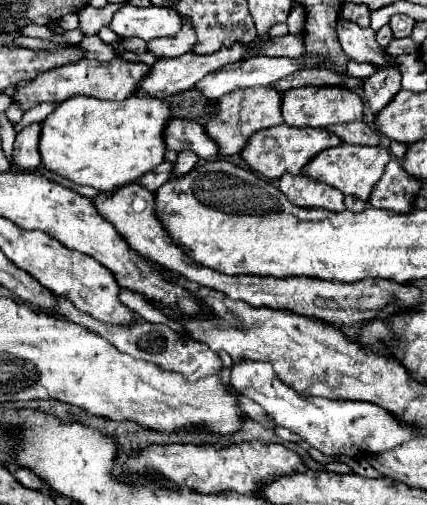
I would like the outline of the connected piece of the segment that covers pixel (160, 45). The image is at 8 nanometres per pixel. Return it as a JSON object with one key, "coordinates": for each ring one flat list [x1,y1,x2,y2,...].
{"coordinates":[[186,22,176,36,166,36,166,38,160,38,160,40,152,40,152,42,146,44,146,48,156,58,170,58,170,56,182,56,182,54,190,52,194,42,196,42,196,34,190,28,190,24]]}

